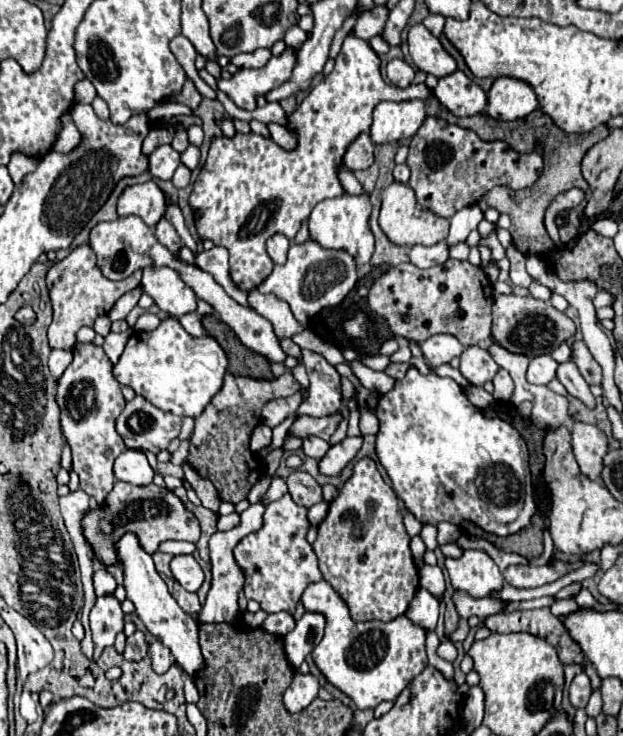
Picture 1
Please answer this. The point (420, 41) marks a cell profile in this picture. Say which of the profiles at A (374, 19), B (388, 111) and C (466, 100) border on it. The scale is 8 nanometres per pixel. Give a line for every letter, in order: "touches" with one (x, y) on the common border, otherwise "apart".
A: apart
B: apart
C: touches (448, 74)

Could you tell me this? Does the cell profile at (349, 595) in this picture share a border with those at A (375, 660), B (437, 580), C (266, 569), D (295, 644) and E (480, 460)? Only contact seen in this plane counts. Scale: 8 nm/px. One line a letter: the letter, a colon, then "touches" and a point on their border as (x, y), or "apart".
A: touches (348, 609)
B: touches (419, 578)
C: touches (317, 561)
D: apart
E: touches (394, 491)

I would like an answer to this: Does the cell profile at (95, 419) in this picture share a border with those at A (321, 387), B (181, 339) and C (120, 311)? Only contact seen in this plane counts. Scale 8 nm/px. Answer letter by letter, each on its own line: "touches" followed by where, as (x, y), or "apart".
A: apart
B: touches (115, 376)
C: apart

